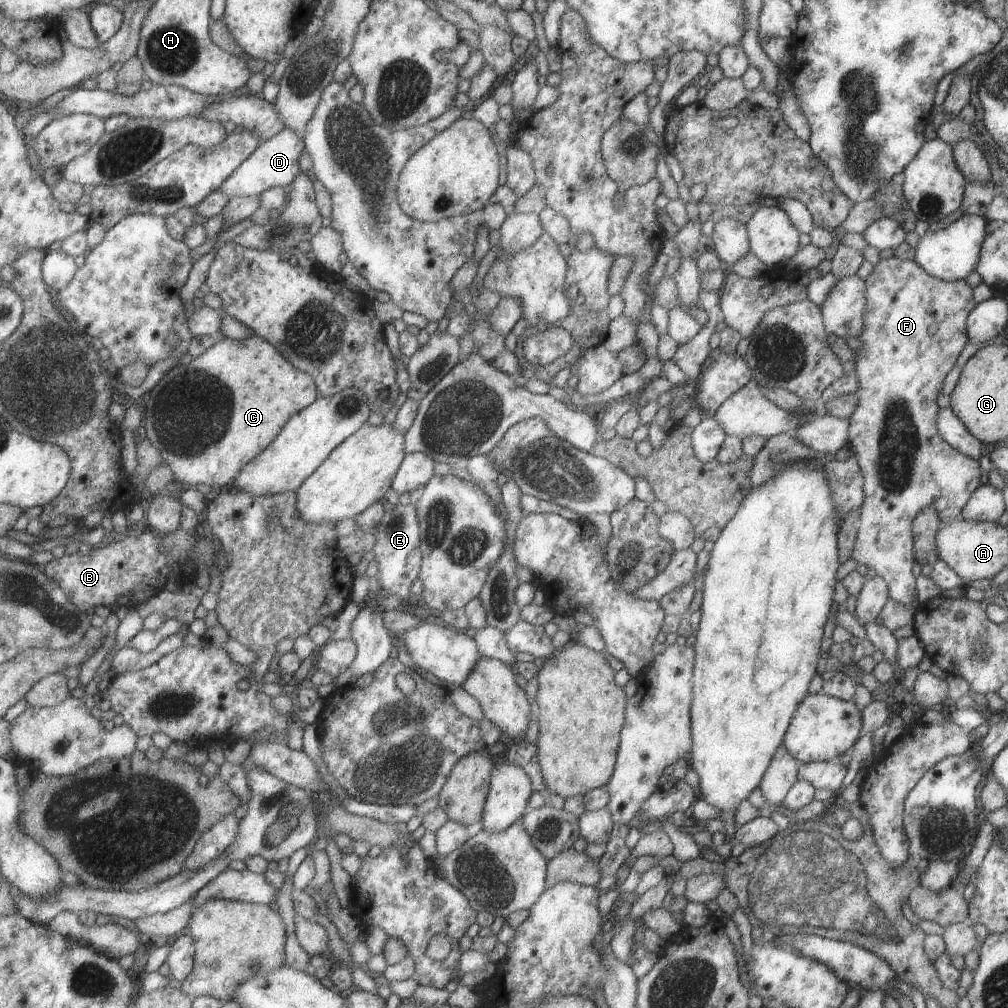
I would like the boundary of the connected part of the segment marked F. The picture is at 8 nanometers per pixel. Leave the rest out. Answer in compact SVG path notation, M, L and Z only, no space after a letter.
M893 255L873 265L873 270L863 282L863 330L857 337L861 348L854 353L859 390L854 393L857 406L848 419L847 438L862 475L864 502L860 507L859 528L850 558L862 570L873 569L874 574L886 583L888 598L901 608L905 606L907 612L914 612L918 605L915 602L915 577L911 573L914 561L913 518L923 506L933 506L942 525L950 524L958 518L971 494L980 486L982 473L978 463L948 446L939 436L936 426L939 410L937 392L965 346L966 318L976 304L972 289L965 280L943 282L927 275L913 260L899 260Z

